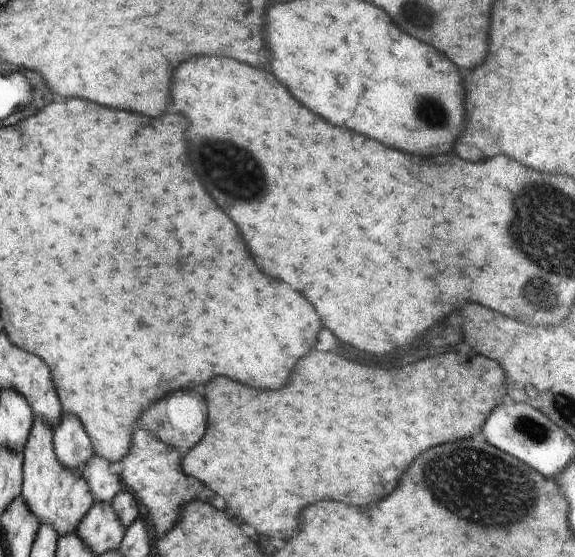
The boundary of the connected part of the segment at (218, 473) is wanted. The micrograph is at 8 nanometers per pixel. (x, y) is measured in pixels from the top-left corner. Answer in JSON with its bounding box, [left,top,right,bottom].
[183,350,507,540]

